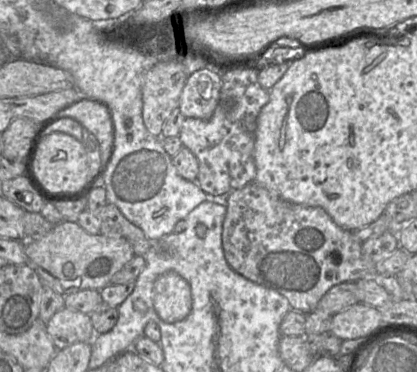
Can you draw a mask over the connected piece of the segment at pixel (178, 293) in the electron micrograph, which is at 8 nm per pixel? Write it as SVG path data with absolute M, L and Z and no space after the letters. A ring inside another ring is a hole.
M175 271L162 273L154 282L153 305L164 322L174 323L183 320L192 309L189 283Z

